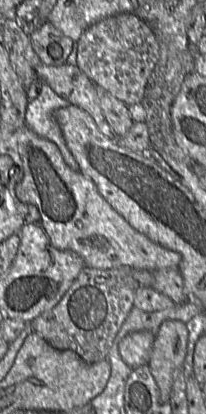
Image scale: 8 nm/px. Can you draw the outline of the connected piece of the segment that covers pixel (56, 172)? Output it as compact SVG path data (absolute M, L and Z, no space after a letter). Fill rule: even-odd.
M26 124L19 128L18 151L23 166L23 179L16 185L16 197L21 203L37 208L40 214L39 225L55 248L77 253L85 261L86 267L99 270L135 268L154 271L179 267L182 259L180 253L151 241L134 229L102 197L91 179L66 164L56 144L40 137Z

